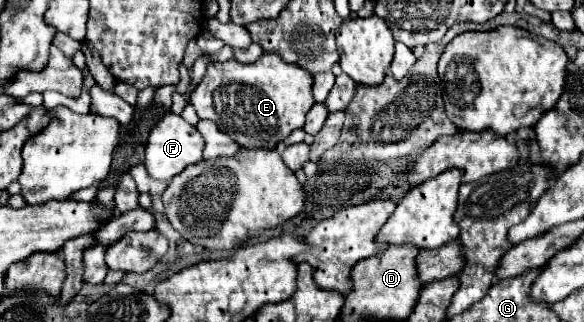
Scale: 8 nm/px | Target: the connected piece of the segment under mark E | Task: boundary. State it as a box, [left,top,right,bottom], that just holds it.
[190,53,314,149]

